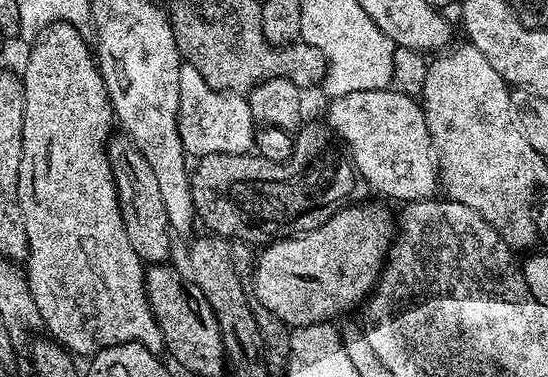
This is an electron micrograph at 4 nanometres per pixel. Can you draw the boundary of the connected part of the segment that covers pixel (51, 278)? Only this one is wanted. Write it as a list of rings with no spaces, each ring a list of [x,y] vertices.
[[[56,22],[45,28],[31,43],[32,51],[28,54],[28,63],[22,69],[24,95],[26,96],[26,112],[22,116],[22,168],[18,172],[18,200],[22,204],[22,220],[26,220],[26,240],[28,256],[26,259],[26,275],[28,288],[33,294],[34,304],[41,313],[41,320],[51,337],[59,342],[65,350],[73,355],[88,354],[95,356],[99,350],[111,346],[124,346],[127,342],[135,342],[147,350],[160,352],[164,350],[162,332],[156,323],[154,312],[148,303],[148,293],[144,287],[145,263],[141,262],[138,252],[130,248],[130,239],[126,236],[126,228],[122,224],[122,212],[116,199],[116,185],[112,179],[112,169],[108,163],[108,140],[114,133],[114,115],[108,102],[108,93],[100,75],[100,67],[94,57],[93,47],[83,38],[81,27],[72,26],[68,22]]]

